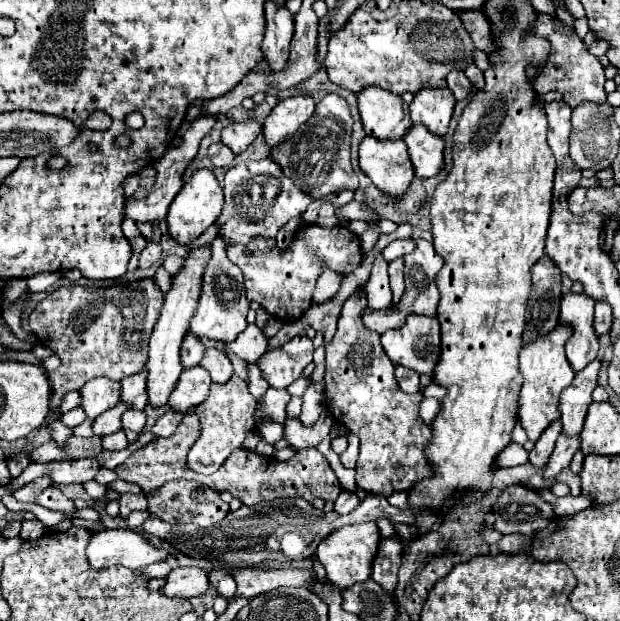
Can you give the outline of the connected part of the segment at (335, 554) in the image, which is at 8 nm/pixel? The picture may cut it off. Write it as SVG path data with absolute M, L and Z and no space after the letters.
M376 522L352 524L352 526L344 526L344 528L332 532L332 536L326 536L316 550L316 556L322 562L322 566L326 568L328 580L332 580L332 584L336 584L338 588L344 590L344 588L350 588L352 584L360 584L370 578L372 560L376 556L378 542L380 542L380 532L378 532Z

